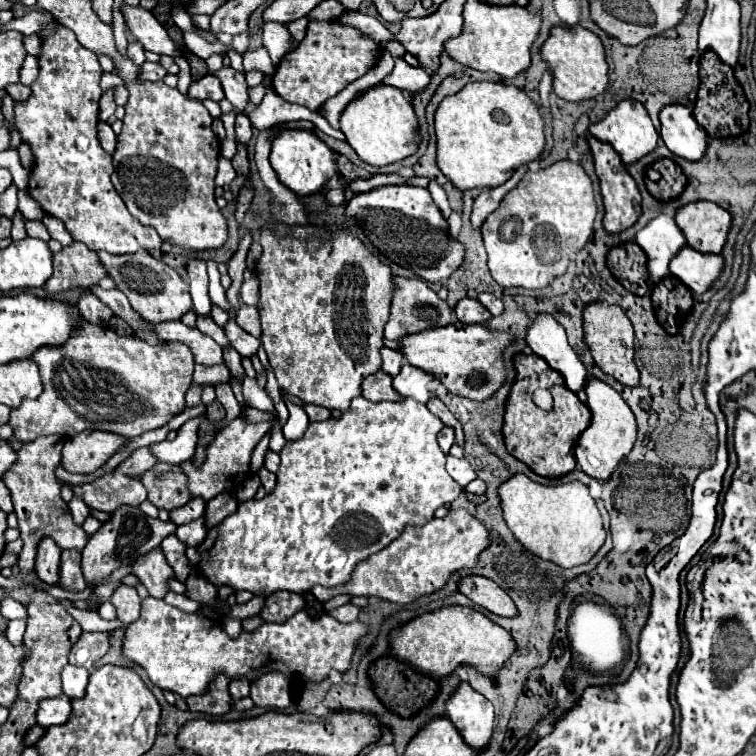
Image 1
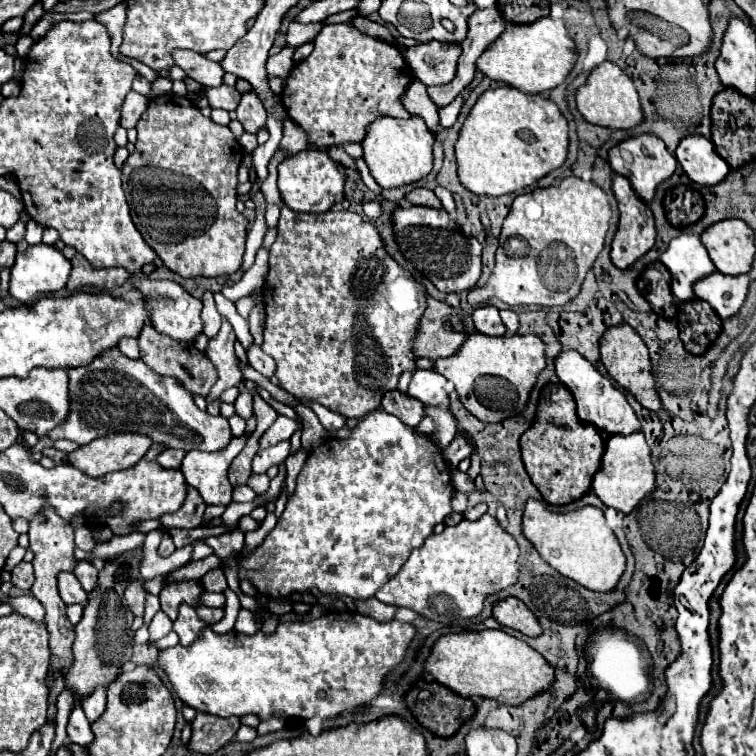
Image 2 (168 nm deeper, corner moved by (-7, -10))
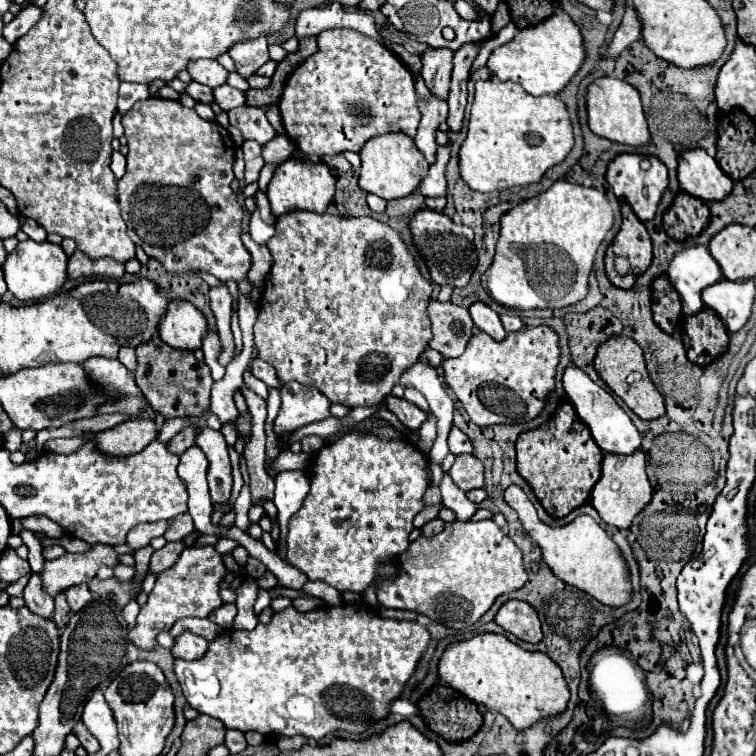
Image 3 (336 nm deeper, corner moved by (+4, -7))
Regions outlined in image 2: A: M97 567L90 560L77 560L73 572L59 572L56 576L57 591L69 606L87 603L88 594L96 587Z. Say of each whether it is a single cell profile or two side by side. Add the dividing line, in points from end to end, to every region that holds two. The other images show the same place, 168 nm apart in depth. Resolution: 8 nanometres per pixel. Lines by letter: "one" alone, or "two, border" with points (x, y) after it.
A: two, border (73, 571), (75, 578), (87, 594)

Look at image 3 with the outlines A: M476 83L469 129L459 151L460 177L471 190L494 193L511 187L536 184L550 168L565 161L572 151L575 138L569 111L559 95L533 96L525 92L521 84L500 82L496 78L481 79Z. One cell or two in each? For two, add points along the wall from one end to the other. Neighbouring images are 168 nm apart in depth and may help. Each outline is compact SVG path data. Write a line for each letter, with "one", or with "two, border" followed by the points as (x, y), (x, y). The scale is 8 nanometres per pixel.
A: one

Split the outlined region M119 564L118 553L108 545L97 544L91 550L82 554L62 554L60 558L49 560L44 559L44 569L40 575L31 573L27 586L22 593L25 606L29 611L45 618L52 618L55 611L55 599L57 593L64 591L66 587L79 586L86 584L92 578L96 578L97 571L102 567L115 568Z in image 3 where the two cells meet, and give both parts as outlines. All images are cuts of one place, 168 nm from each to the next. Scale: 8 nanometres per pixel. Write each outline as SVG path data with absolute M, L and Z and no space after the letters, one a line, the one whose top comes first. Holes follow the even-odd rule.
M97 544L82 554L65 553L51 561L44 559L44 569L40 577L45 593L56 597L66 587L86 584L96 578L99 568L115 568L118 564L118 553L112 547Z
M31 573L27 586L22 593L25 606L29 611L45 618L52 618L55 611L55 599L43 589L42 578L38 574Z

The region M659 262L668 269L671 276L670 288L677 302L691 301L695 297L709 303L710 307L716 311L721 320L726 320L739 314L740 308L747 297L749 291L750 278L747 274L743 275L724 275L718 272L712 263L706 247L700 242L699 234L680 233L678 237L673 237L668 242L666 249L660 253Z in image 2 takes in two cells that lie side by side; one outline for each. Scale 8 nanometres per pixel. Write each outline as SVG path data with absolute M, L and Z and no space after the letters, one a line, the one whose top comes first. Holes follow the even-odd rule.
M682 232L678 237L673 237L660 253L659 262L670 273L670 288L677 302L694 299L695 282L716 271L706 247L700 242L699 234Z
M715 271L695 282L695 297L709 303L721 320L739 314L749 291L750 278L743 275L724 275Z

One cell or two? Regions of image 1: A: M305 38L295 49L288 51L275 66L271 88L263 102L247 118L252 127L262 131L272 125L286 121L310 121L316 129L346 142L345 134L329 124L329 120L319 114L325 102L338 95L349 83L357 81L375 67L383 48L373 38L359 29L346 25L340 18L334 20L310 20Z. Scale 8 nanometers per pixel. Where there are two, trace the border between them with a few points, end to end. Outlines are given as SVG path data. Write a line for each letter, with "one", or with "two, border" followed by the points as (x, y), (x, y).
A: two, border (271, 86), (284, 100), (305, 106), (311, 111), (317, 112)

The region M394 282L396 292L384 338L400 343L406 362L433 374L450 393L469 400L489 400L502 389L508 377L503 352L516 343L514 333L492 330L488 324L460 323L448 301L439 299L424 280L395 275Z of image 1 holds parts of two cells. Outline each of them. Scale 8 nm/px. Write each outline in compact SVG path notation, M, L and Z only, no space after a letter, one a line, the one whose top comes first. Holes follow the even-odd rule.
M394 276L396 292L390 307L389 321L385 324L384 338L391 341L402 341L405 337L416 335L428 329L446 327L456 322L454 309L448 301L439 299L437 292L430 288L428 282L421 279L405 279Z
M456 320L446 327L428 329L399 341L406 362L433 374L448 391L469 400L482 402L495 395L505 384L507 374L503 352L516 343L511 332L492 330L488 324L460 323Z

